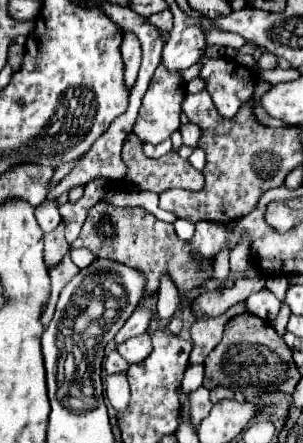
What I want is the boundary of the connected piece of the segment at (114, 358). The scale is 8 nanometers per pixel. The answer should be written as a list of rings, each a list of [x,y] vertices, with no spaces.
[[[114,348],[114,350],[108,354],[108,358],[106,358],[106,362],[104,362],[104,368],[106,368],[108,374],[114,374],[114,372],[126,370],[126,368],[128,368],[128,362],[126,362],[126,360],[118,354],[118,350]]]

